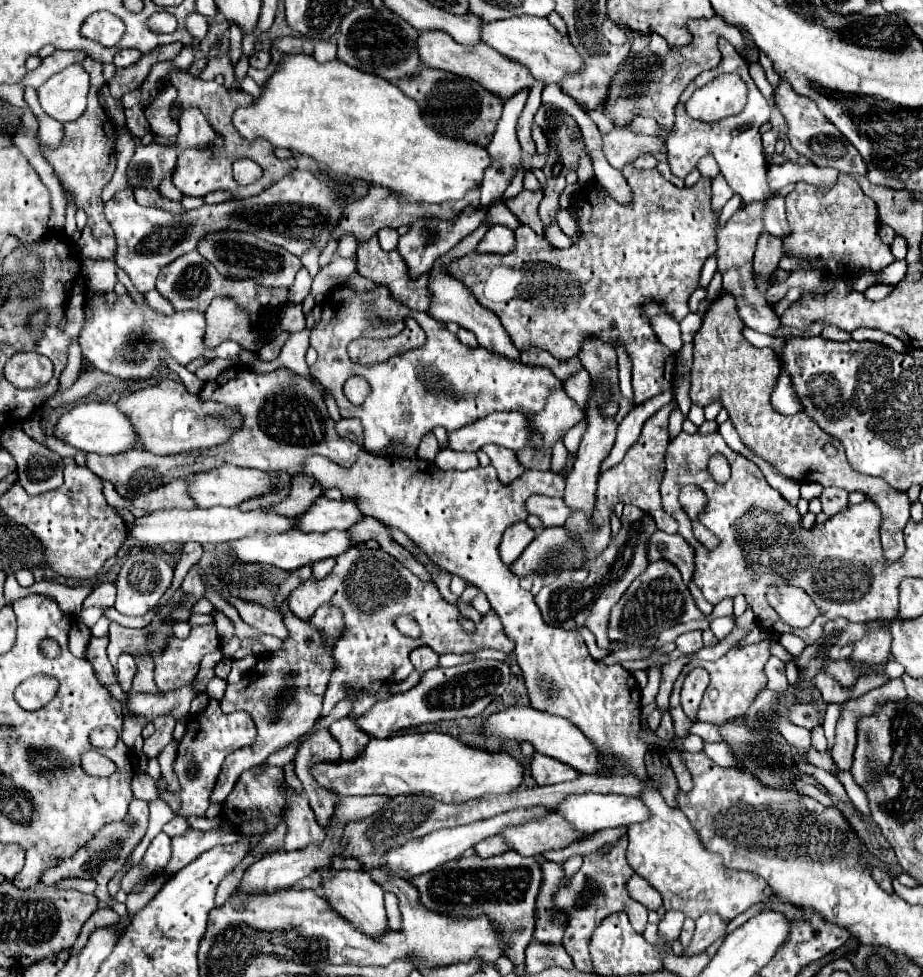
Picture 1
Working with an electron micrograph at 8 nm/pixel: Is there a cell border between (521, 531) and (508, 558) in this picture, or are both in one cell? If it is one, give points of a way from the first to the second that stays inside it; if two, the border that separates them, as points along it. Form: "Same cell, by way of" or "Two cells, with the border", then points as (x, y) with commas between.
Same cell, by way of (513, 545)

